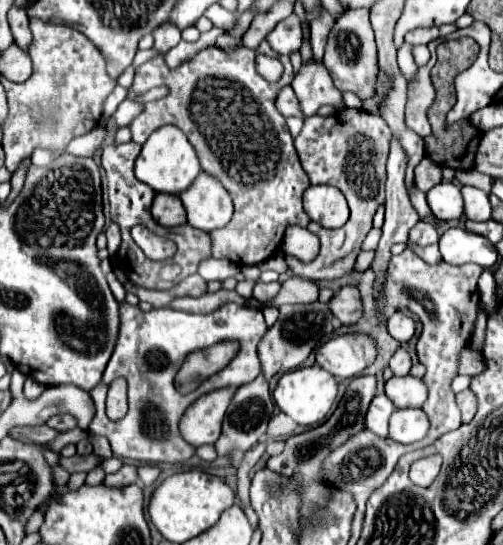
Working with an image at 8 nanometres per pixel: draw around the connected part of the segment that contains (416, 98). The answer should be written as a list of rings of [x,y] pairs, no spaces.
[[[438,38],[428,44],[430,50],[429,62],[418,68],[415,79],[418,85],[412,83],[408,87],[408,105],[406,105],[406,125],[414,129],[420,137],[430,135],[430,124],[428,123],[427,110],[435,99],[435,90],[431,81],[431,69],[437,61],[436,48],[447,38]]]

